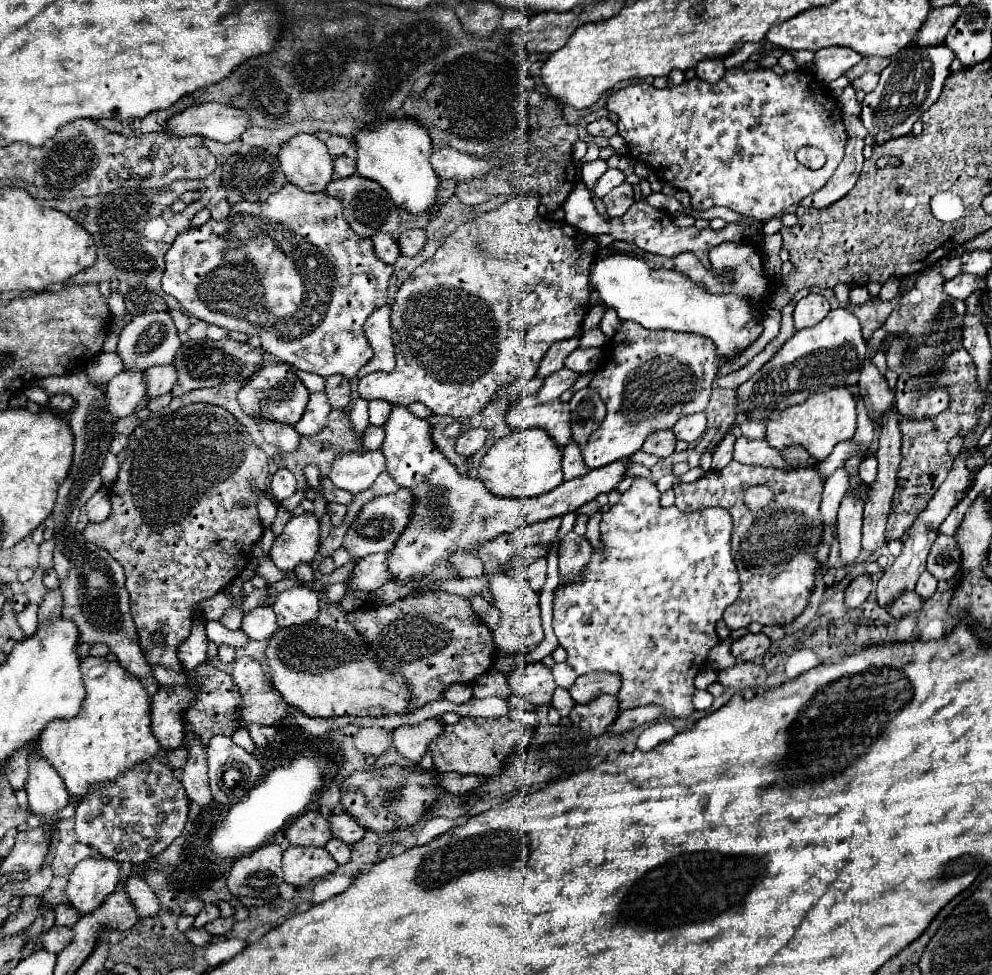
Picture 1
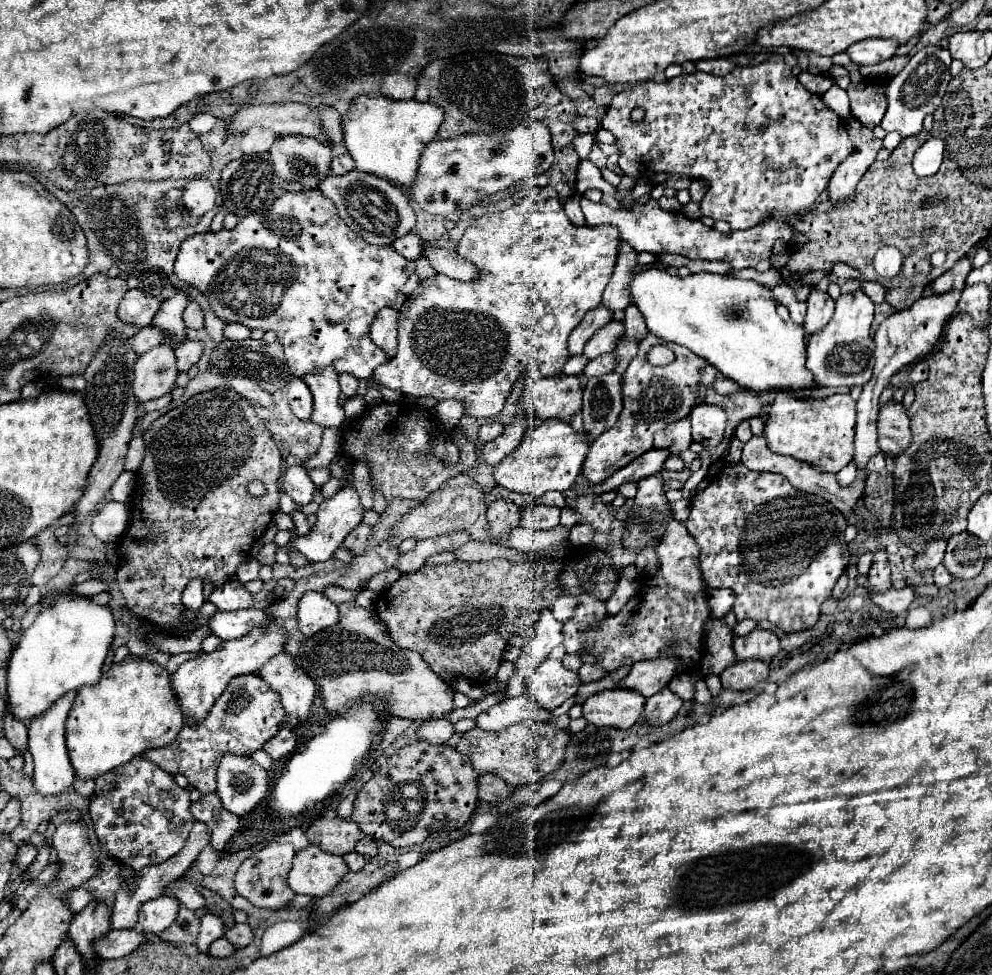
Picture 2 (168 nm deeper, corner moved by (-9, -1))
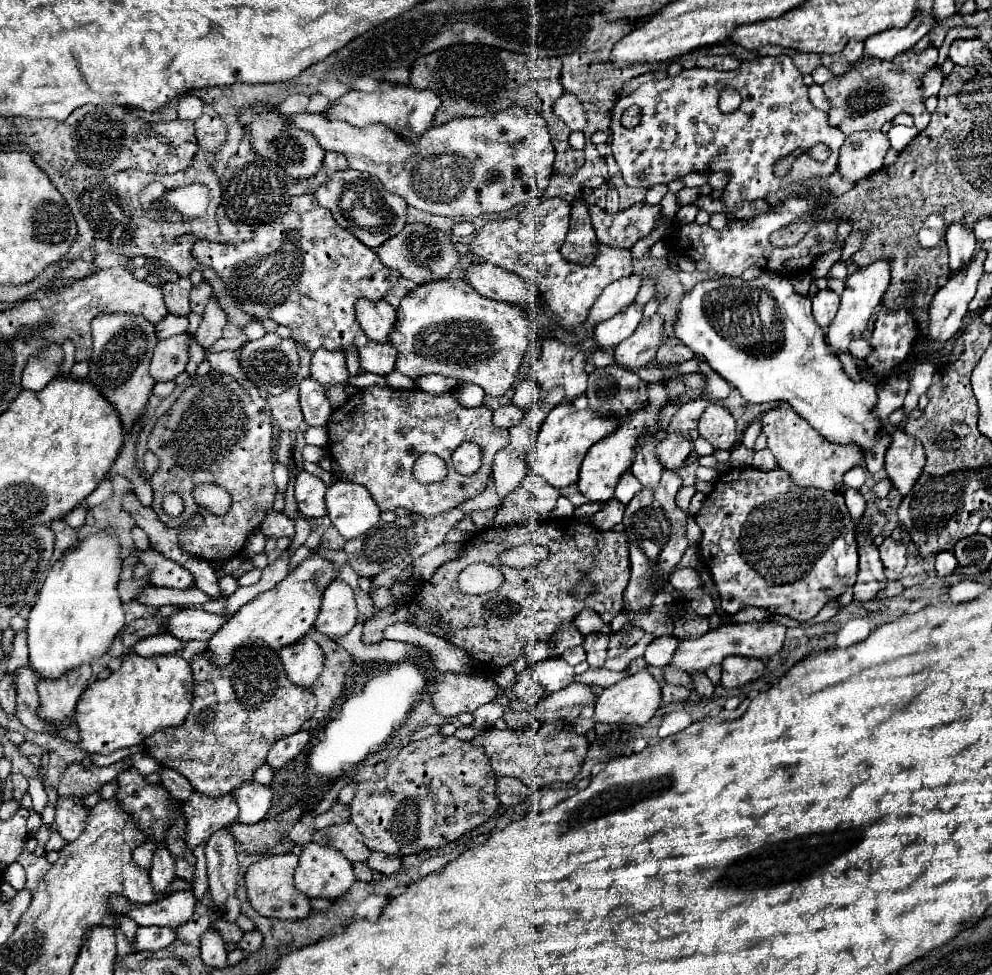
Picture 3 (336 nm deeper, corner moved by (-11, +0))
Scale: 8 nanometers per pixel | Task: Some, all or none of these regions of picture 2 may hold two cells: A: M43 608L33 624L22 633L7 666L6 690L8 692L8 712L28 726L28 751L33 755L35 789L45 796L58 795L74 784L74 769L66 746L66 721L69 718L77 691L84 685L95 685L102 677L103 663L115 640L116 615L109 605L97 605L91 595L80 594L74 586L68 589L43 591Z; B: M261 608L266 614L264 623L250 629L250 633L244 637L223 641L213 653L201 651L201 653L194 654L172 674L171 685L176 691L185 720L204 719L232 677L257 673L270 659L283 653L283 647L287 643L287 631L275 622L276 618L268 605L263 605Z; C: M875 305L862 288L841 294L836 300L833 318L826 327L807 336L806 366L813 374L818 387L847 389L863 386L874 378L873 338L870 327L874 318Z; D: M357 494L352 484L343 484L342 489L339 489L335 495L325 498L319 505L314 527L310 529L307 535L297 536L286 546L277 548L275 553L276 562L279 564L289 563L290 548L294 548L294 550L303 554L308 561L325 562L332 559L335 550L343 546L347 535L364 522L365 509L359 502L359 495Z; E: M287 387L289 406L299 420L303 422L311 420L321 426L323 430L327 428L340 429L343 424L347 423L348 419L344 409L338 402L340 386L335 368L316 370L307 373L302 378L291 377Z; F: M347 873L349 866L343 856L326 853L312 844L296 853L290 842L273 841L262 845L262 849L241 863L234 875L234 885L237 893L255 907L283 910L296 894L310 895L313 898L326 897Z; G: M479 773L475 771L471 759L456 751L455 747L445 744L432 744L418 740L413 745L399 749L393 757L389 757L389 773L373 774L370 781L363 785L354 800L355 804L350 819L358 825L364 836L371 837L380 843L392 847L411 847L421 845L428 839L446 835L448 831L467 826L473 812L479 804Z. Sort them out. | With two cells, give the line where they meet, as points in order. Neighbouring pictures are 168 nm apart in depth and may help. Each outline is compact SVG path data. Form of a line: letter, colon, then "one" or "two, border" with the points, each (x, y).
A: two, border (76, 691), (72, 689), (62, 694), (28, 725)
B: one
C: one
D: one
E: two, border (302, 377), (312, 395), (310, 419)
F: two, border (295, 852), (287, 874), (286, 883), (296, 893)
G: one

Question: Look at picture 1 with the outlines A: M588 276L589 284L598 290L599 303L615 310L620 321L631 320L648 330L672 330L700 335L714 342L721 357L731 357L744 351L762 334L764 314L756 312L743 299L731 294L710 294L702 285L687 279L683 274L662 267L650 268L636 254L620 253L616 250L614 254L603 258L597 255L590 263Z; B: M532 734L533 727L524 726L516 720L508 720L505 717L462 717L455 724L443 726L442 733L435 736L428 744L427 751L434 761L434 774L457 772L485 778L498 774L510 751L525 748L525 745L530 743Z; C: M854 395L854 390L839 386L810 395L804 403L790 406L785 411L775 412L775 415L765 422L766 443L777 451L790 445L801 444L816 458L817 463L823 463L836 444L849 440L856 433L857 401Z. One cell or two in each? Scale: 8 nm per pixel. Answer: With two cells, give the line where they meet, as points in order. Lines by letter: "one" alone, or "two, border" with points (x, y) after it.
A: one
B: one
C: one

